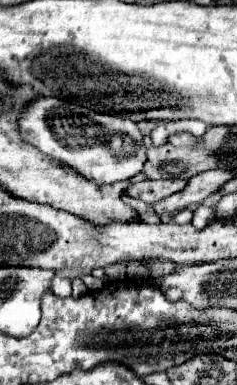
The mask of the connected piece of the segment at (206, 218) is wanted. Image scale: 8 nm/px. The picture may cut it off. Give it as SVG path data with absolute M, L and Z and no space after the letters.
M200 205L195 211L192 224L199 230L209 225L215 217L214 210L205 205Z

